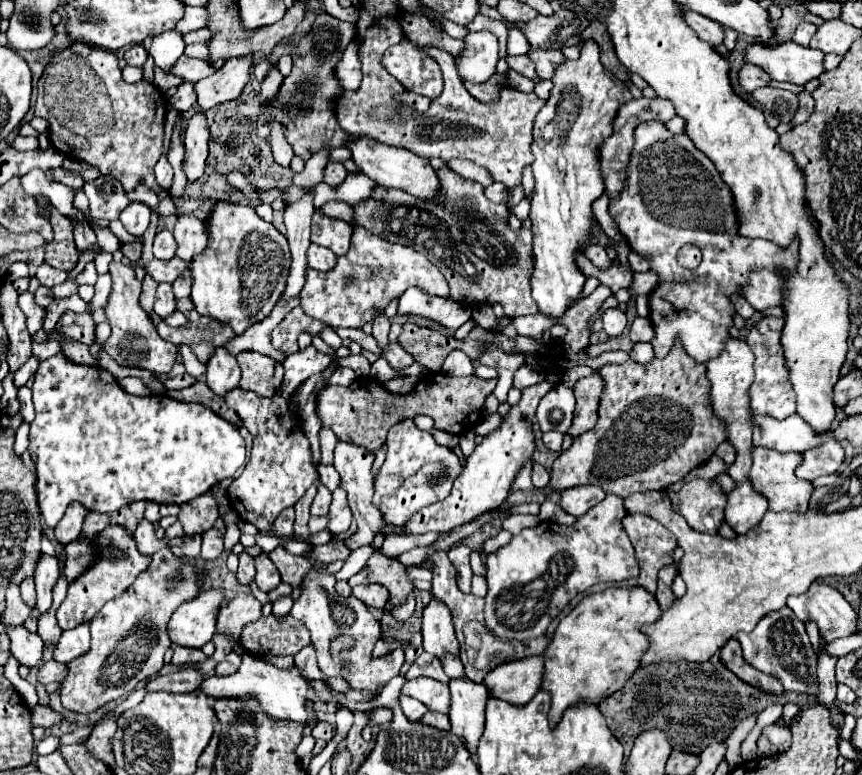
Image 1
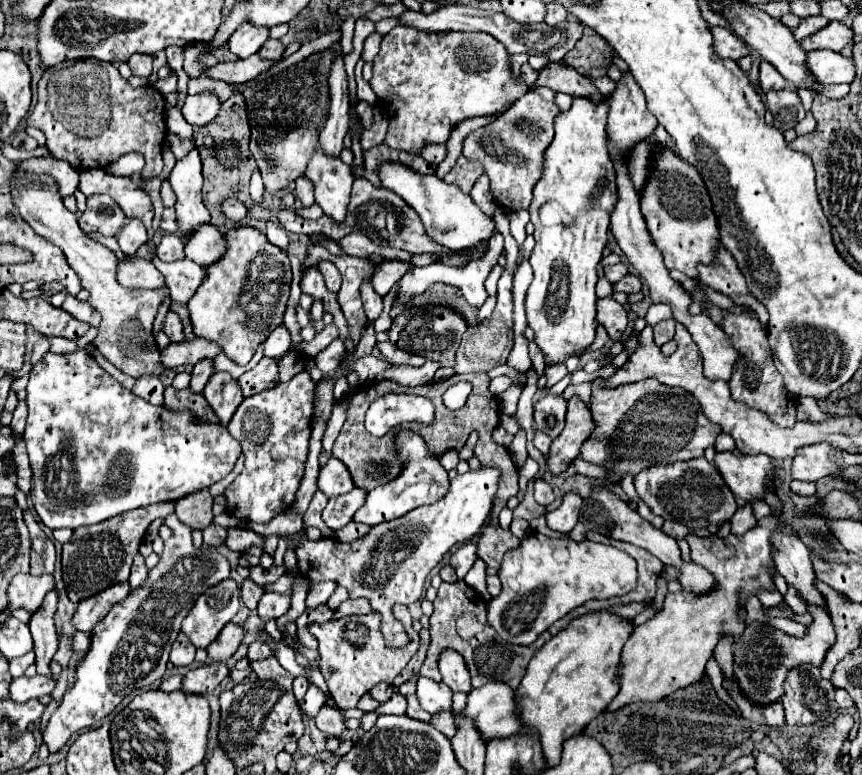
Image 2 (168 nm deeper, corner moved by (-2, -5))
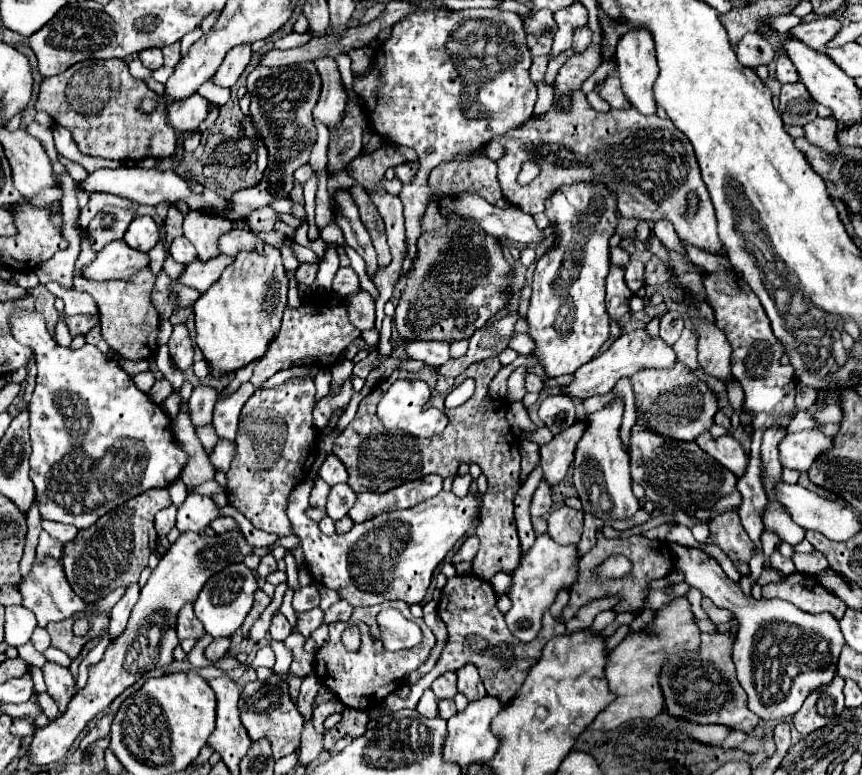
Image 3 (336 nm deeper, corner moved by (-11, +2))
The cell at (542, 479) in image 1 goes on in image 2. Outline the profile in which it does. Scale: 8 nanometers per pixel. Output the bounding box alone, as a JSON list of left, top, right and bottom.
[535,480,555,506]

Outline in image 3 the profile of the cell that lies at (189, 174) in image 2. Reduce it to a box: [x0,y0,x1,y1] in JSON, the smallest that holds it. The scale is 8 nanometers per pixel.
[182,211,232,261]

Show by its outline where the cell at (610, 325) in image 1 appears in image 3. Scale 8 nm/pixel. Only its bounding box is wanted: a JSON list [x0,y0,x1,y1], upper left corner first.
[606,263,632,319]

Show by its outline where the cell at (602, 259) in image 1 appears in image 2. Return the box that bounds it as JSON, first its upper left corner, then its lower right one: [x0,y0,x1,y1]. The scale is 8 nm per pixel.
[603,264,627,284]

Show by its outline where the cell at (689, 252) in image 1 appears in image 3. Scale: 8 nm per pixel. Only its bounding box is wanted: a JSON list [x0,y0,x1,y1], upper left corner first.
[496,91,722,255]

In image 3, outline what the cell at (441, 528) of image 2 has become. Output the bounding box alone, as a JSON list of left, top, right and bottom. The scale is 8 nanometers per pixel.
[288,477,480,607]

